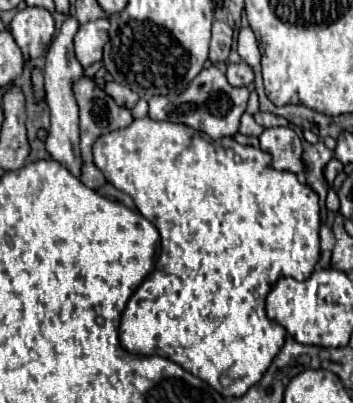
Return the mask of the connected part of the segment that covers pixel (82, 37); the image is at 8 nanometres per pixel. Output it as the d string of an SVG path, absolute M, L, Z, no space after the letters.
M99 18L87 24L81 24L75 34L75 56L83 68L103 58L103 46L109 42L109 20Z

